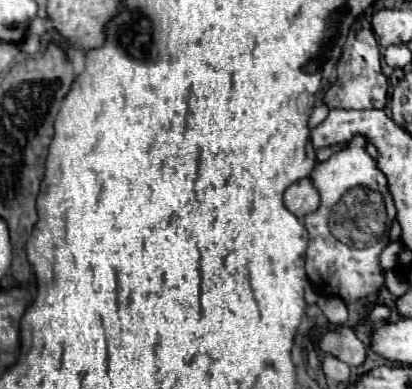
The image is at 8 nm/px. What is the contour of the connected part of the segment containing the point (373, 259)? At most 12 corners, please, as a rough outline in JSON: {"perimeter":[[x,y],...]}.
{"perimeter":[[366,139],[318,163],[306,275],[346,303],[384,285],[394,201]]}

